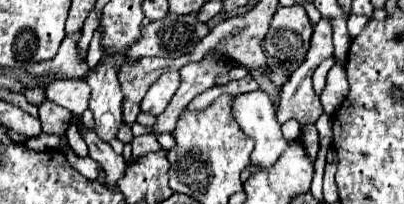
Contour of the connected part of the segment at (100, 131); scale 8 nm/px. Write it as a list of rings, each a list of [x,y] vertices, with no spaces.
[[[105,57],[95,71],[89,71],[87,83],[91,87],[89,109],[95,117],[95,133],[99,139],[109,143],[117,137],[121,127],[121,89],[117,81],[119,61]]]

